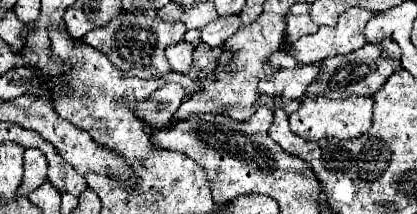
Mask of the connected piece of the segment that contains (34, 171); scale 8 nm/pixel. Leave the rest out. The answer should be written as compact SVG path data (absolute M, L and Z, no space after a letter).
M26 149L24 152L24 178L18 188L20 194L30 194L47 179L48 163L39 149Z

